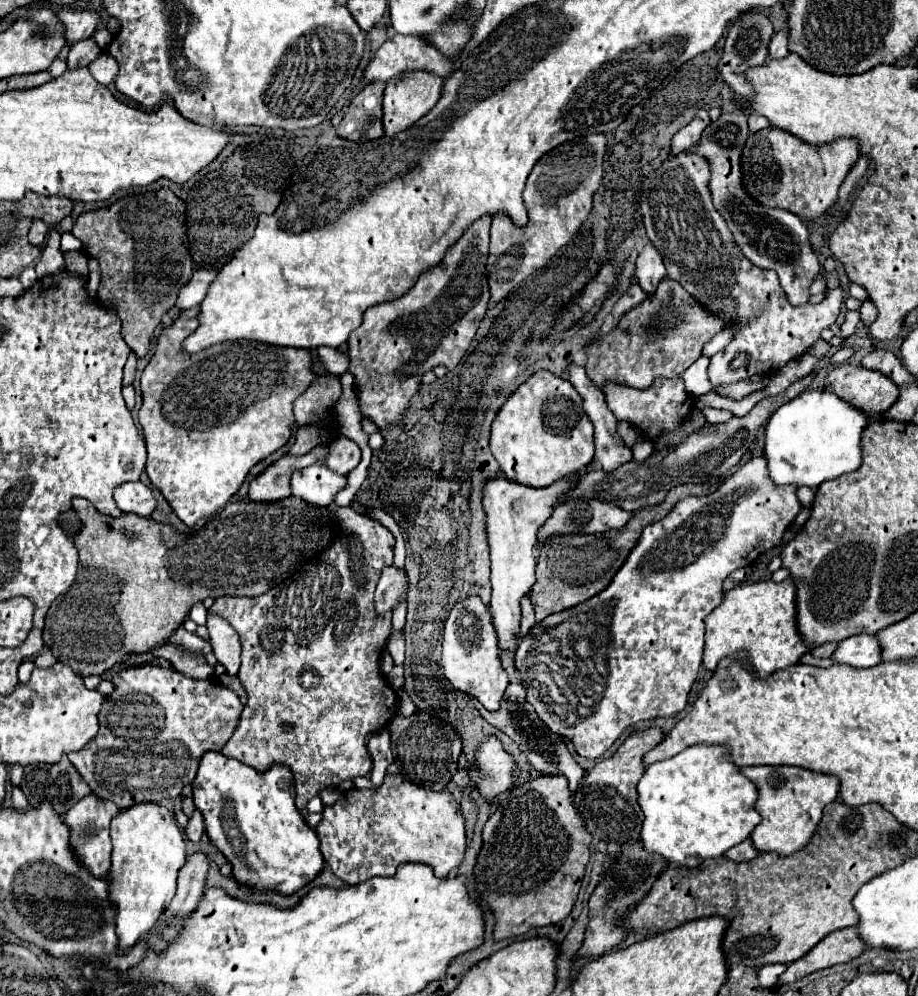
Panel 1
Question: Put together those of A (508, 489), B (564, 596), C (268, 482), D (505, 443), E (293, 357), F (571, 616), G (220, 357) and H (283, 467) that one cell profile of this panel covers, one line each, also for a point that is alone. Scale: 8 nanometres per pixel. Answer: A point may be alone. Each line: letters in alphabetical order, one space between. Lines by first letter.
A
B
C H
D
E G
F

